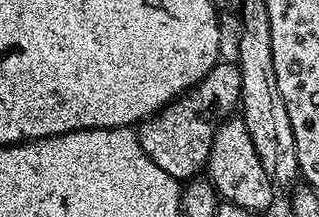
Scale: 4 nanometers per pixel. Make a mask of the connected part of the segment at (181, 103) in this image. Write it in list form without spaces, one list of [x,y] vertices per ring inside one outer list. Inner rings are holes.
[[[218,63],[201,79],[199,85],[189,89],[166,109],[160,109],[153,117],[140,122],[138,136],[142,151],[177,181],[184,183],[195,178],[196,173],[208,164],[210,147],[218,128],[237,112],[240,104],[239,64]]]

